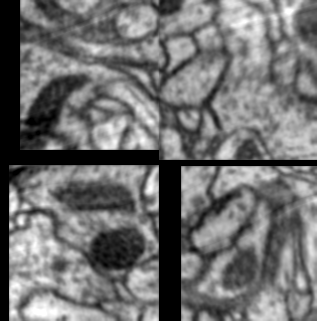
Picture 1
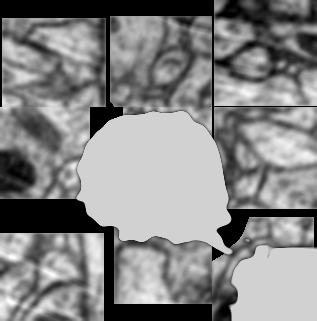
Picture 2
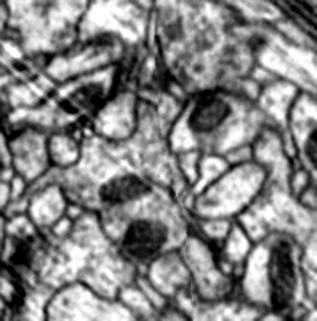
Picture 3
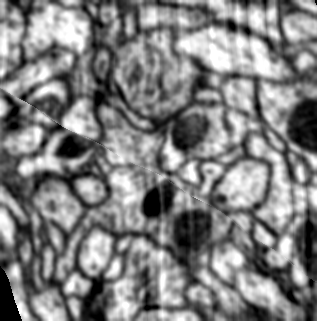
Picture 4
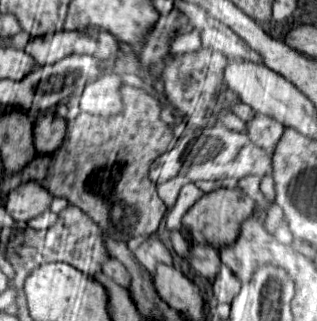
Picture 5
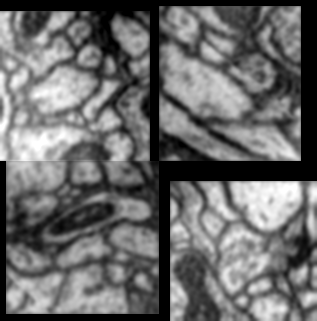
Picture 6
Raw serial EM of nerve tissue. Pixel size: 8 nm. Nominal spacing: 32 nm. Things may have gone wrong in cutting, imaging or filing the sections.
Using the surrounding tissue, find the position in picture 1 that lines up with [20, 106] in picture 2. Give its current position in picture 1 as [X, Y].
[280, 289]

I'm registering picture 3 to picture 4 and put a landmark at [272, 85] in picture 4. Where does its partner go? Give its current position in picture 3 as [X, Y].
[310, 96]

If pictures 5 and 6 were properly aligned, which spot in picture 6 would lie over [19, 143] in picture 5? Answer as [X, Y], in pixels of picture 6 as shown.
[116, 167]

